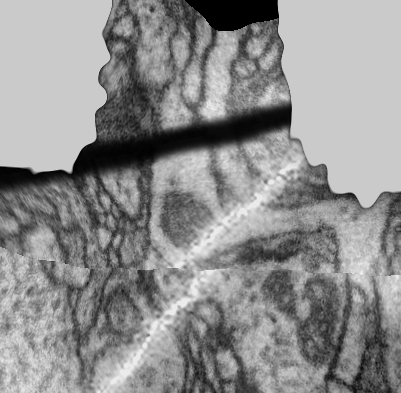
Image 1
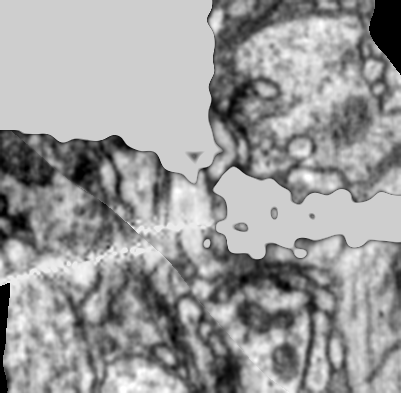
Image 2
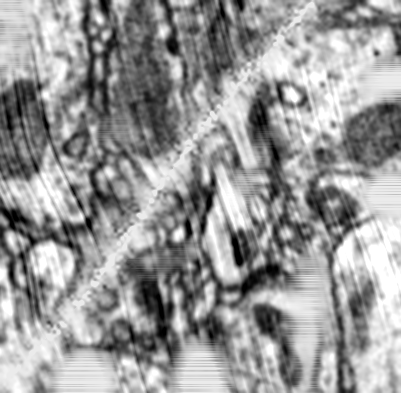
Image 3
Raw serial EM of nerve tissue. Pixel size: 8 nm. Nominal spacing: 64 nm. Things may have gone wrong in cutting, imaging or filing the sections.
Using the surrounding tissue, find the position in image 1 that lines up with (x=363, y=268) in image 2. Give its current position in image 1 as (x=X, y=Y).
(x=360, y=232)

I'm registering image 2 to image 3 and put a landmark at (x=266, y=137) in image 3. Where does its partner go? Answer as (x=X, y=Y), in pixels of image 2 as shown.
(x=238, y=131)

